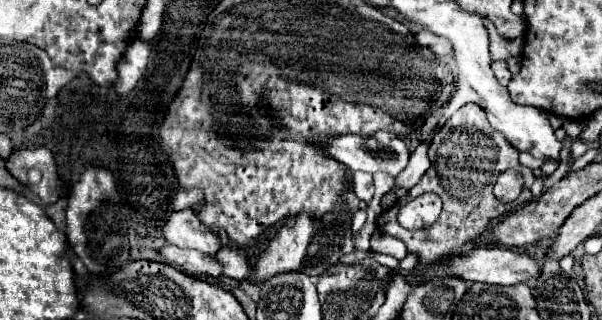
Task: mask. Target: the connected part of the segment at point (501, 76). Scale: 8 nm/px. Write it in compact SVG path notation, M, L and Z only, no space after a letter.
M497 60L497 62L493 62L493 72L495 72L497 80L499 80L503 86L509 84L511 74L509 74L509 68L507 68L507 62L505 62L505 60Z

